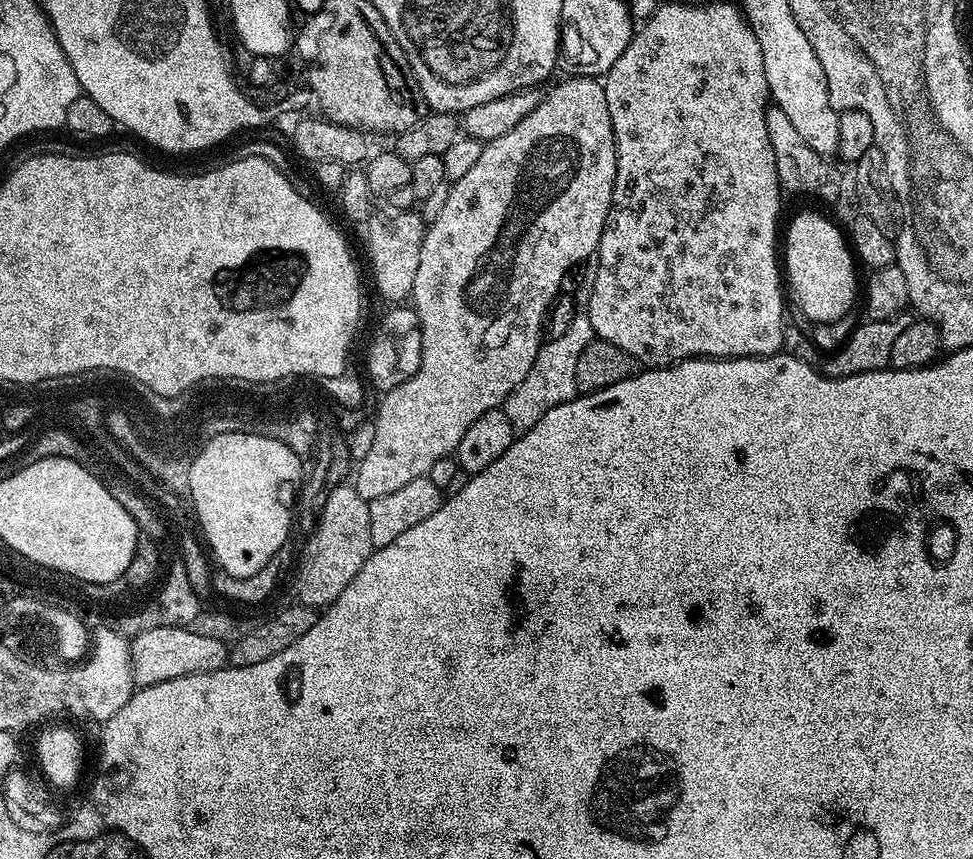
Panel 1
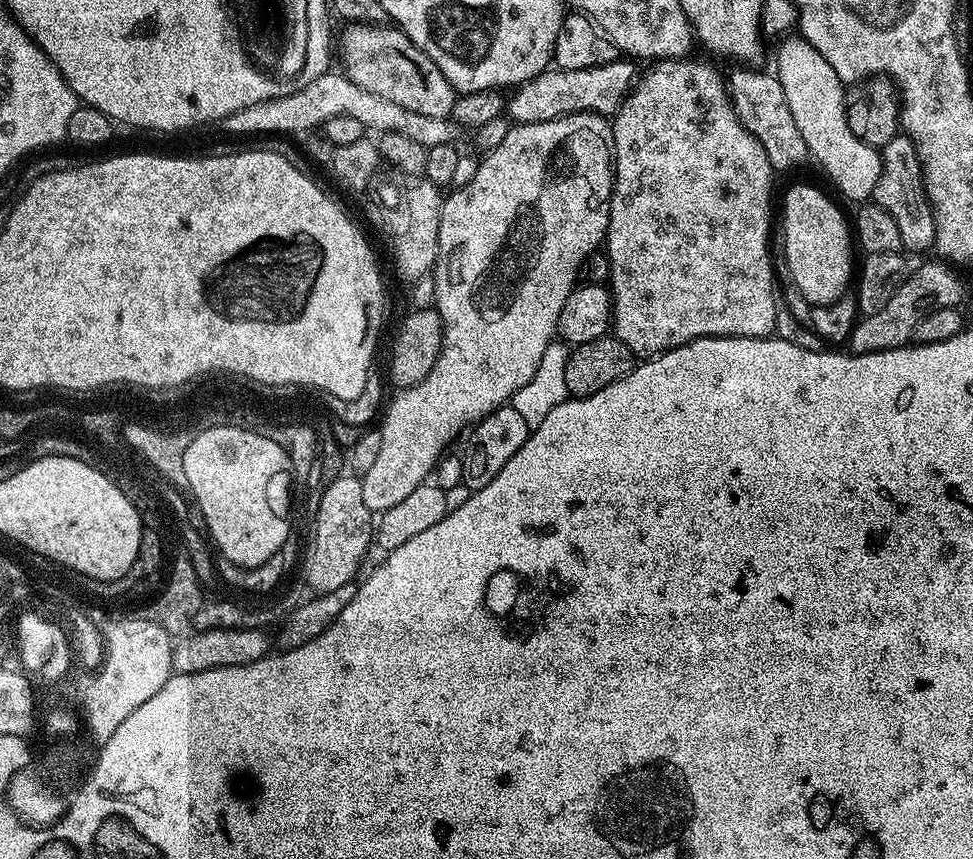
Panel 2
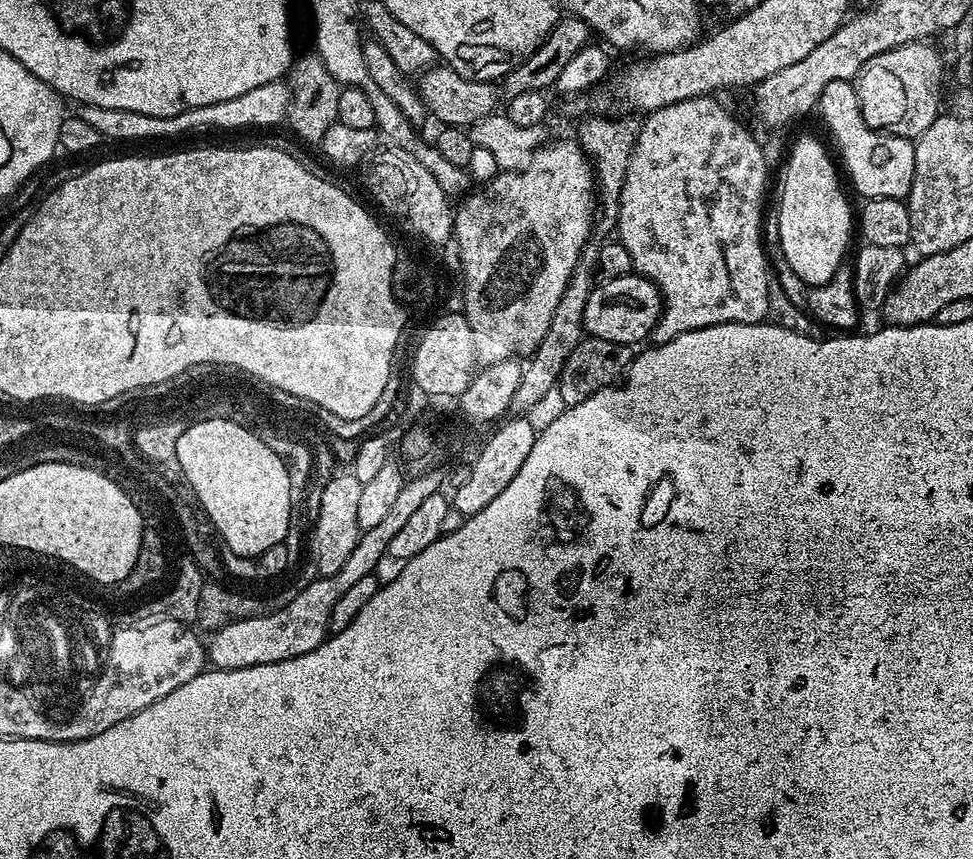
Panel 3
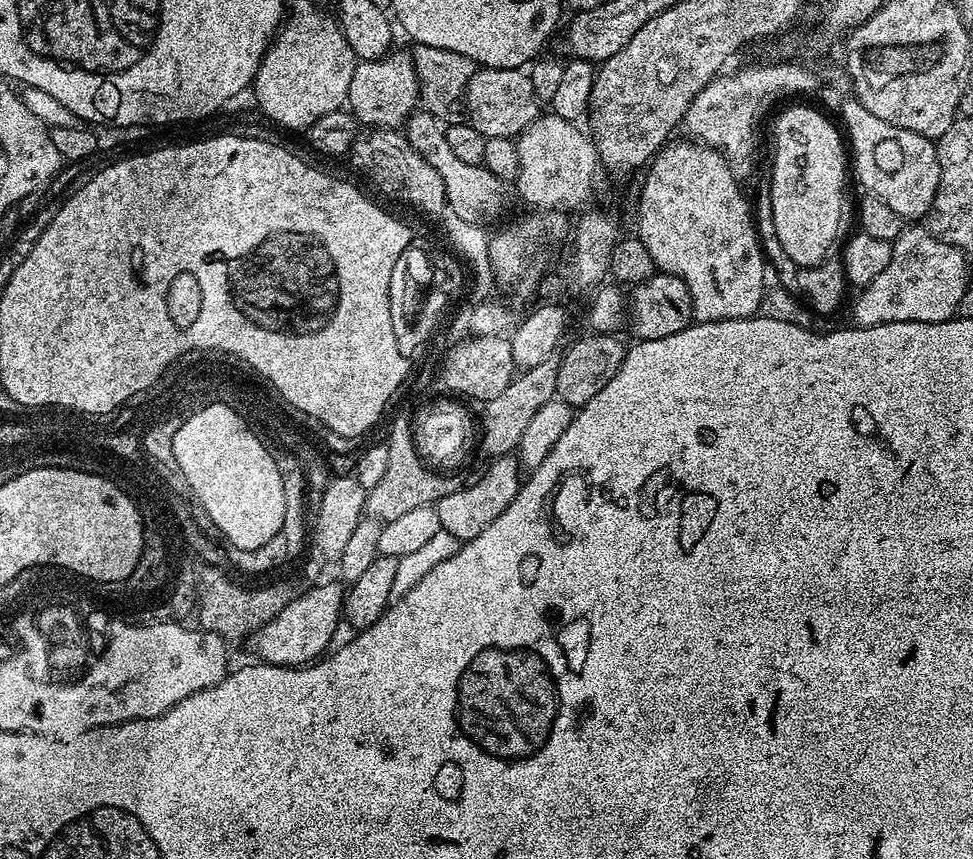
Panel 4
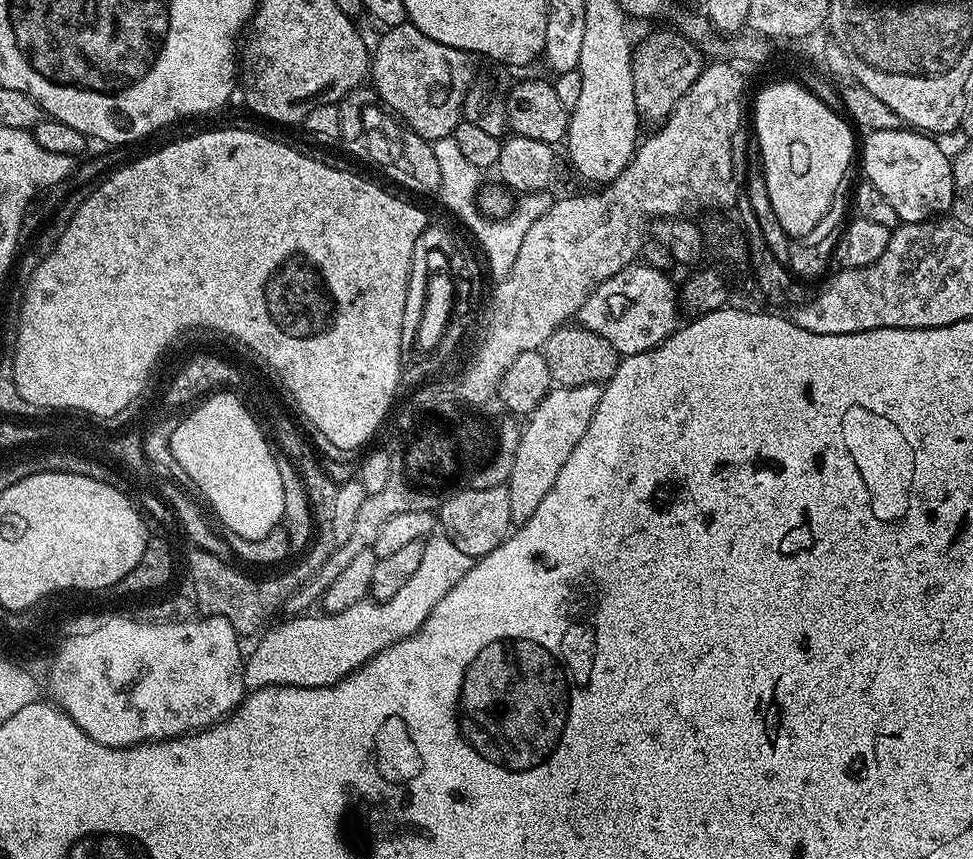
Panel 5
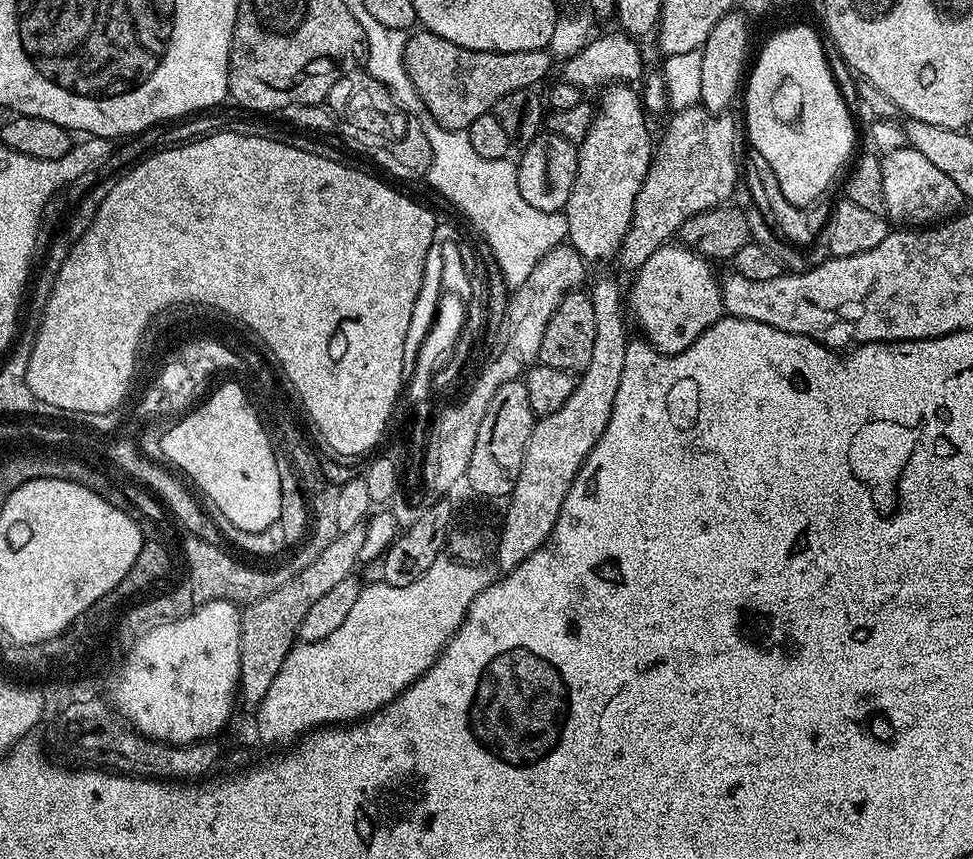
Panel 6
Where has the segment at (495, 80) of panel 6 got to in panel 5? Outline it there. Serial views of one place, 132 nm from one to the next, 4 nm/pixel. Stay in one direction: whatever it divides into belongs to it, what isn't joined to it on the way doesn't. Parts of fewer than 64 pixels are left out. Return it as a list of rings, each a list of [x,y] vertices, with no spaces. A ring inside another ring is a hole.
[[[410,22],[393,24],[380,36],[380,41],[374,44],[370,56],[370,84],[376,87],[380,100],[387,111],[395,119],[401,121],[405,128],[418,134],[429,142],[447,140],[455,133],[464,115],[464,102],[469,99],[474,87],[472,79],[476,76],[476,68],[472,65],[473,57],[469,53],[446,46],[442,42],[434,42],[422,30],[418,30]]]

